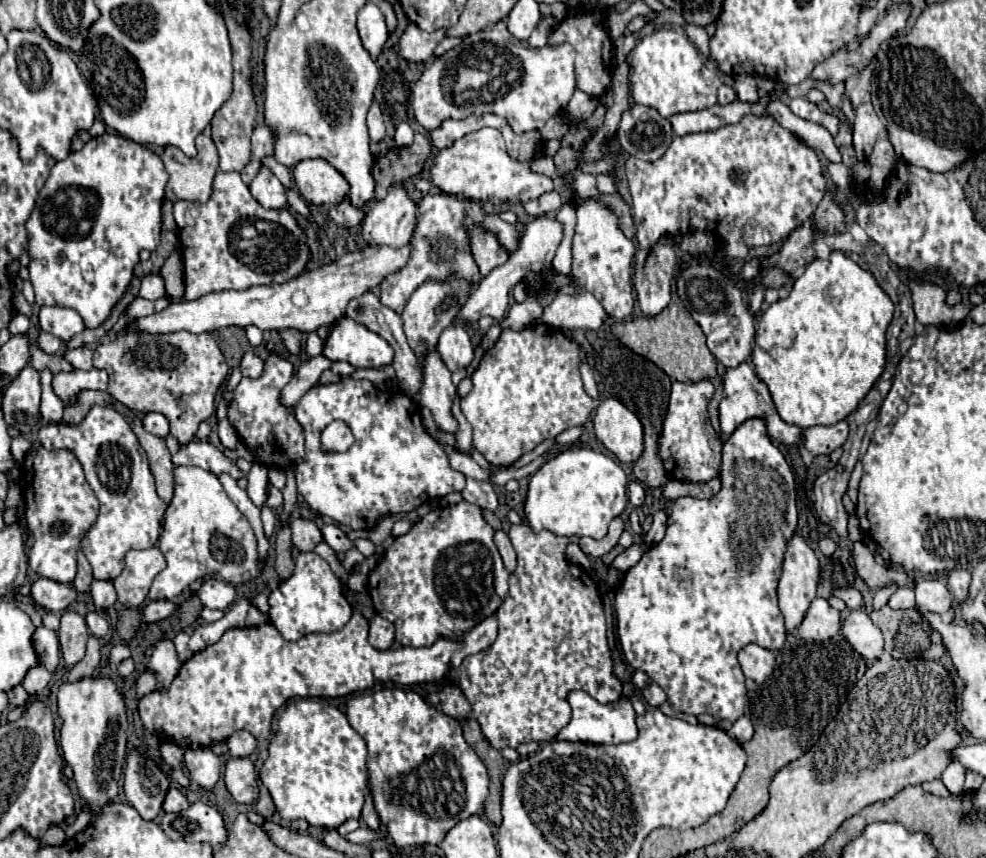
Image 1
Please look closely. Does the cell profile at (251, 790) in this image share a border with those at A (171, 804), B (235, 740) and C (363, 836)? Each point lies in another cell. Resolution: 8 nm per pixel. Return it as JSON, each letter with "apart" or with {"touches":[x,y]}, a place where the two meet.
{"A":"apart","B":{"touches":[239,756]},"C":"apart"}

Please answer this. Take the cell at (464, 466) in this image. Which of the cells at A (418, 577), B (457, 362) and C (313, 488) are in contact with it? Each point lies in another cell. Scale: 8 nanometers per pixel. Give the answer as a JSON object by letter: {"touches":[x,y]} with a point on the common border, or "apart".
{"A":"apart","B":"apart","C":{"touches":[450,463]}}

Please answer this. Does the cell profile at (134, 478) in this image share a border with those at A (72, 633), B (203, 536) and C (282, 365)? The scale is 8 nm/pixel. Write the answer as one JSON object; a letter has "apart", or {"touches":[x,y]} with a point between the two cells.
{"A":"apart","B":{"touches":[162,524]},"C":"apart"}

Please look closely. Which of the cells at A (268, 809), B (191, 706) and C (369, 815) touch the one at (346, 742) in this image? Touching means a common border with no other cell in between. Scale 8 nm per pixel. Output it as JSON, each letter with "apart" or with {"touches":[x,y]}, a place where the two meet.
{"A":{"touches":[270,795]},"B":{"touches":[298,697]},"C":{"touches":[363,803]}}

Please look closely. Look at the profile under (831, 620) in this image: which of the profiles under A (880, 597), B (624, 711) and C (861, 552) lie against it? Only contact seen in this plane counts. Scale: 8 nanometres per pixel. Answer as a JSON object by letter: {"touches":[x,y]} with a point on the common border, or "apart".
{"A":"apart","B":"apart","C":"apart"}

